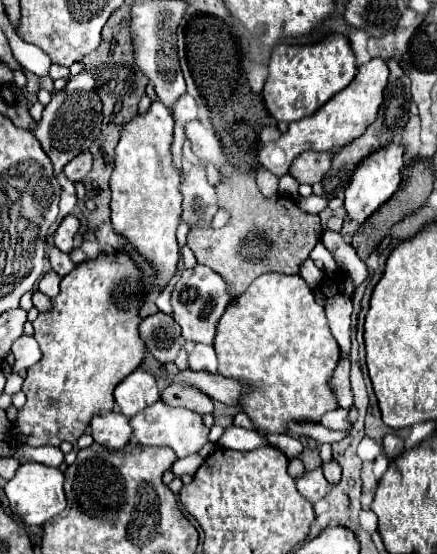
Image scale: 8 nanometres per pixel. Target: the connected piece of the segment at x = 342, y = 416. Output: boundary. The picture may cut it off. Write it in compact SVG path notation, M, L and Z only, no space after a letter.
M336 408L334 412L326 412L326 416L322 416L320 424L330 428L330 430L348 430L350 428L350 424L348 424L348 410Z

